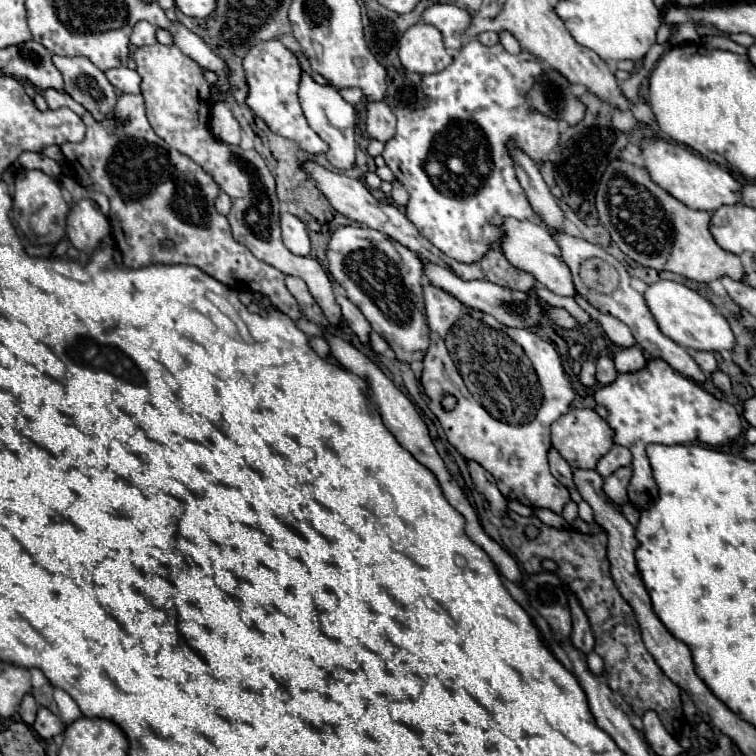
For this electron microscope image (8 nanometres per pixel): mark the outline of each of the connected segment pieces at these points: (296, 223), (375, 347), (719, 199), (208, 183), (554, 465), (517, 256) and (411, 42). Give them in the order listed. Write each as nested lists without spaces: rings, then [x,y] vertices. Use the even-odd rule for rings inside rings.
[[[284,212],[280,216],[280,226],[282,226],[282,240],[286,248],[298,256],[306,256],[310,252],[310,238],[304,222],[294,214]]]
[[[374,331],[370,334],[369,345],[376,354],[384,354],[389,349],[389,344]]]
[[[642,140],[642,156],[646,160],[644,168],[650,172],[652,180],[668,190],[674,198],[684,202],[688,208],[694,210],[716,210],[724,204],[738,204],[742,202],[742,184],[722,166],[708,162],[706,158],[666,140]]]
[[[52,88],[42,94],[52,110],[66,106],[86,124],[86,136],[82,142],[64,142],[60,148],[74,178],[86,190],[102,192],[108,198],[112,238],[122,252],[124,266],[198,266],[202,272],[234,290],[252,290],[268,296],[272,306],[292,320],[300,318],[298,304],[284,284],[286,276],[274,266],[258,260],[246,246],[232,238],[226,216],[218,214],[214,208],[220,186],[200,164],[170,148],[160,136],[156,136],[146,118],[144,98],[140,94],[124,94],[118,98],[116,116],[124,118],[126,124],[116,124],[116,120],[96,122],[90,112],[68,94],[54,92]],[[166,238],[170,238],[174,246],[162,250],[160,242]]]
[[[550,448],[548,450],[548,464],[550,464],[550,472],[554,474],[554,478],[564,484],[566,488],[574,488],[574,482],[572,482],[572,468],[570,464],[560,456],[560,452],[556,448]]]
[[[504,218],[500,224],[502,238],[500,248],[510,264],[516,268],[532,274],[542,286],[552,290],[560,296],[574,296],[574,284],[570,276],[570,268],[566,268],[564,260],[560,260],[560,248],[556,240],[550,236],[550,232],[542,224],[534,224],[530,220],[516,220],[516,218]]]
[[[418,22],[402,34],[398,56],[406,70],[418,74],[440,72],[452,60],[444,48],[442,32],[426,22]]]

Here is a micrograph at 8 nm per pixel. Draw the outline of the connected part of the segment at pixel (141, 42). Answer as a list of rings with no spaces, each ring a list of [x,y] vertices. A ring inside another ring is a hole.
[[[138,22],[132,30],[130,42],[134,46],[146,46],[146,44],[156,44],[156,26],[152,26],[150,22]]]

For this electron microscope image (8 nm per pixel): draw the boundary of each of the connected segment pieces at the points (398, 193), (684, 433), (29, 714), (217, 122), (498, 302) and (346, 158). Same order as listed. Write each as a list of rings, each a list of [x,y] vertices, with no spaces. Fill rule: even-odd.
[[[394,180],[392,186],[394,186],[394,188],[392,188],[392,200],[394,200],[396,204],[402,204],[402,206],[408,204],[408,192],[404,190],[404,186],[402,186],[398,180]]]
[[[650,360],[644,370],[618,374],[612,384],[596,390],[594,400],[608,408],[608,424],[616,432],[614,442],[632,452],[634,474],[628,486],[628,498],[638,510],[650,508],[658,498],[658,488],[646,458],[648,444],[690,444],[700,440],[710,446],[720,446],[742,432],[742,420],[732,404],[710,396],[694,380],[674,372],[664,360]]]
[[[26,694],[26,696],[22,698],[22,704],[20,704],[20,708],[18,708],[18,714],[22,716],[22,720],[24,720],[26,724],[32,724],[32,722],[34,722],[34,716],[36,716],[36,710],[38,710],[38,704],[36,704],[34,696],[32,696],[32,694]]]
[[[216,102],[210,110],[210,132],[226,144],[240,144],[240,126],[224,102]]]
[[[424,260],[424,274],[428,276],[428,280],[446,290],[448,294],[452,294],[454,298],[458,298],[462,304],[470,306],[470,308],[476,308],[480,312],[486,312],[486,314],[492,314],[498,322],[506,324],[506,326],[512,326],[512,328],[530,328],[534,324],[538,324],[538,318],[542,314],[542,302],[536,298],[536,296],[528,296],[524,292],[518,292],[518,290],[508,290],[508,288],[502,288],[502,286],[496,286],[492,282],[486,282],[486,280],[462,280],[458,276],[454,276],[448,268],[440,268],[428,260]]]
[[[302,72],[302,80],[300,80],[300,104],[304,110],[304,116],[310,124],[310,128],[328,144],[328,152],[326,158],[330,160],[330,164],[334,164],[336,168],[350,168],[354,164],[354,152],[356,152],[356,110],[350,102],[346,102],[338,90],[334,90],[332,86],[322,86],[318,82],[314,82],[314,78],[308,72]]]

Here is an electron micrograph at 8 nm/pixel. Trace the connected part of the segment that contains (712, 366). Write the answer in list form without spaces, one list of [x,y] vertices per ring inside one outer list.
[[[692,352],[692,356],[704,374],[712,374],[718,368],[718,362],[712,352]]]

